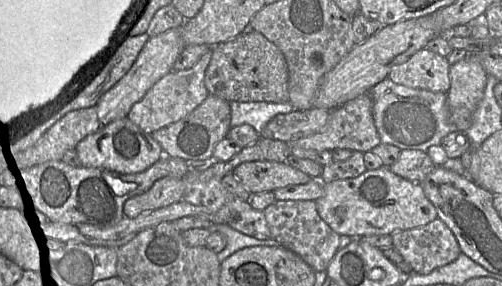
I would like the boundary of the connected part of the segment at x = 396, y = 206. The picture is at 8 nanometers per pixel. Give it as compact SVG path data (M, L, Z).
M384 165L376 170L366 170L356 178L325 184L324 195L315 202L322 220L337 234L351 238L392 235L397 231L423 226L438 217L422 183L405 179Z

